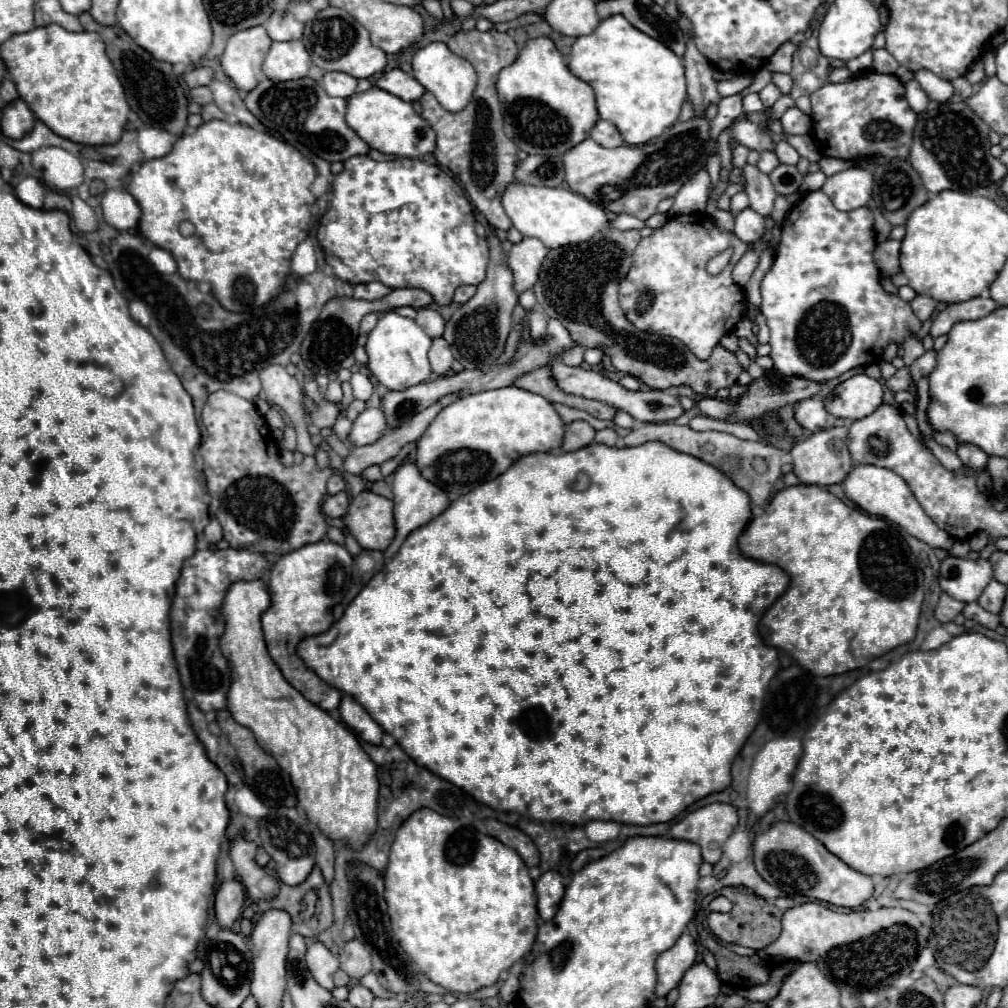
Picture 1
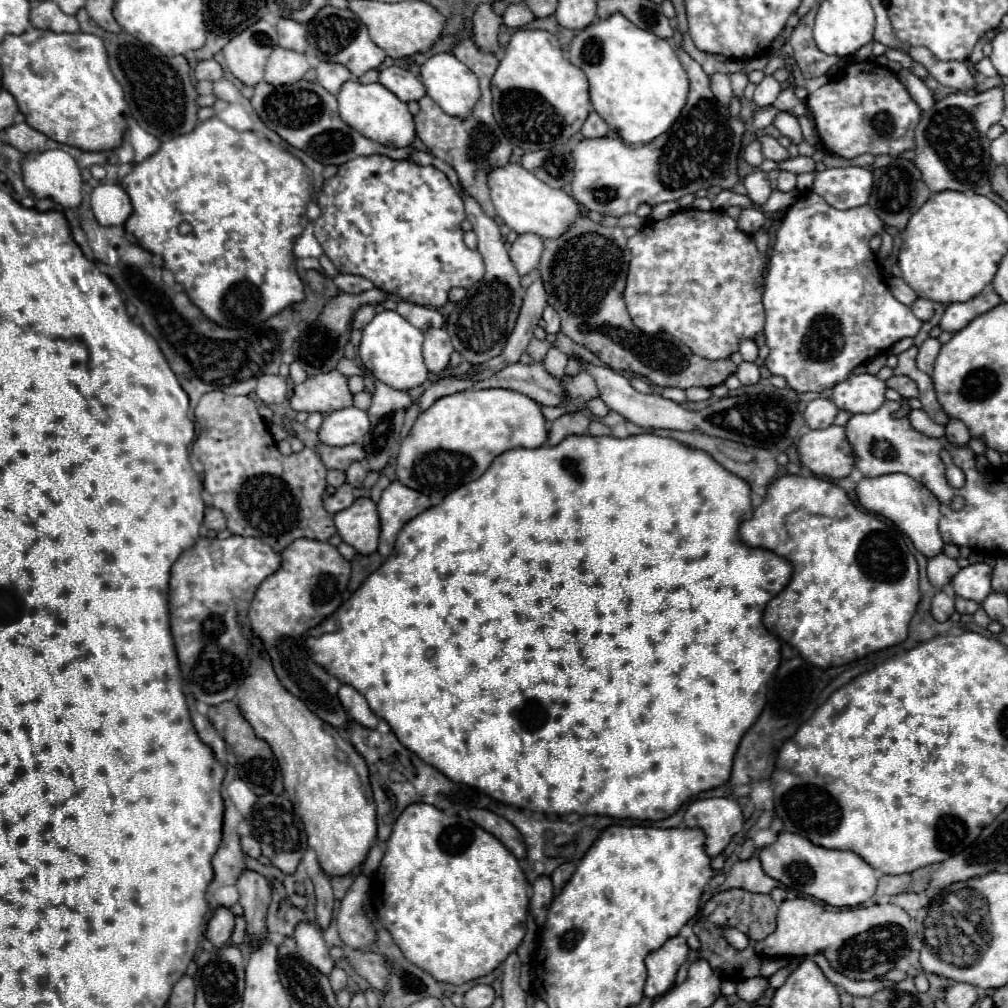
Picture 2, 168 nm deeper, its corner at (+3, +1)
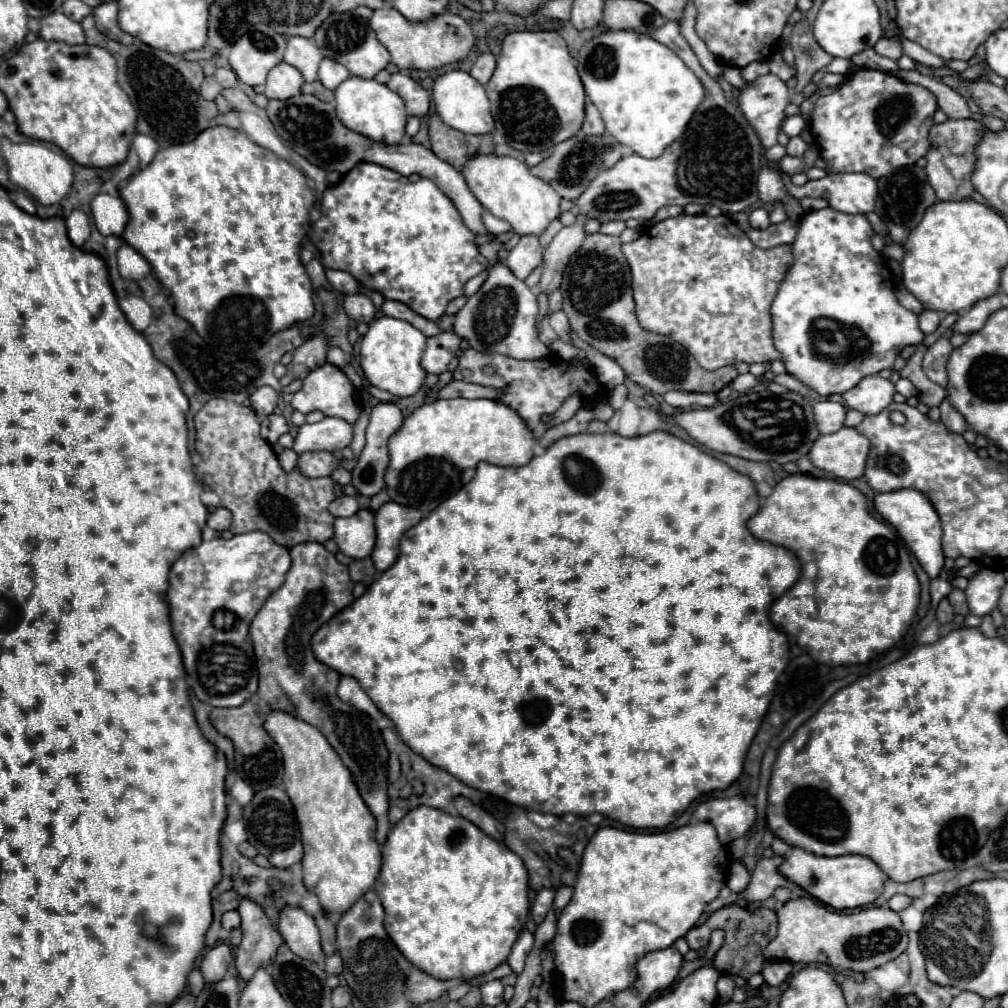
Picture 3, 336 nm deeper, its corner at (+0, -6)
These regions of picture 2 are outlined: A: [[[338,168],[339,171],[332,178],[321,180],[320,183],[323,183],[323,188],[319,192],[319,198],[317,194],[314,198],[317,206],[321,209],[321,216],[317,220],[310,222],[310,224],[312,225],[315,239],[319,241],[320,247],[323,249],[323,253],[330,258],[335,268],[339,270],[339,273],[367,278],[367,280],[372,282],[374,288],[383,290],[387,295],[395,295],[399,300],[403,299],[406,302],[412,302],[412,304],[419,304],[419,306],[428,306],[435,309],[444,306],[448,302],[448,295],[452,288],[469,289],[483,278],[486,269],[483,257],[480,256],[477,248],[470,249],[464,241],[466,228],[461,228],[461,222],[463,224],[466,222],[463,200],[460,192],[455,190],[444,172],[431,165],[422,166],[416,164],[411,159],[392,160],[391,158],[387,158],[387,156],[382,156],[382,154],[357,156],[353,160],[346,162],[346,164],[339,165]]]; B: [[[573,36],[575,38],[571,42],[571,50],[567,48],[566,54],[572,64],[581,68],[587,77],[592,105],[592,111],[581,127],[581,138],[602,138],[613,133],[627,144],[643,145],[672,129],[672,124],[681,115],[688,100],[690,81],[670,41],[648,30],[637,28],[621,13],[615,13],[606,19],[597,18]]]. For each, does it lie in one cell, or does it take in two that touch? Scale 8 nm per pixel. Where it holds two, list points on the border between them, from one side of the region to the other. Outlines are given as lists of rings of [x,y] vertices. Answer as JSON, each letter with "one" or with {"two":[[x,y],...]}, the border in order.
{"A":"one","B":{"two":[[592,111],[609,126],[611,132]]}}

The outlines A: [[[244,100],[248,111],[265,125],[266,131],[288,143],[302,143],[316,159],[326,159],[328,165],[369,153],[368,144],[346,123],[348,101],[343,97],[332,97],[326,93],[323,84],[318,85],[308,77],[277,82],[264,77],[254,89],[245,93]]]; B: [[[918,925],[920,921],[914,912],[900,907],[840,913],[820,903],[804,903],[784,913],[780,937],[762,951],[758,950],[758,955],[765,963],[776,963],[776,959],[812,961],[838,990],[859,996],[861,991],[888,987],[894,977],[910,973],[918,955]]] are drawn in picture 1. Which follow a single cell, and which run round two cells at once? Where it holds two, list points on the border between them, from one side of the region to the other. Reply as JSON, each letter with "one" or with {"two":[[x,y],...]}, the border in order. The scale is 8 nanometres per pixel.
{"A":"one","B":"one"}

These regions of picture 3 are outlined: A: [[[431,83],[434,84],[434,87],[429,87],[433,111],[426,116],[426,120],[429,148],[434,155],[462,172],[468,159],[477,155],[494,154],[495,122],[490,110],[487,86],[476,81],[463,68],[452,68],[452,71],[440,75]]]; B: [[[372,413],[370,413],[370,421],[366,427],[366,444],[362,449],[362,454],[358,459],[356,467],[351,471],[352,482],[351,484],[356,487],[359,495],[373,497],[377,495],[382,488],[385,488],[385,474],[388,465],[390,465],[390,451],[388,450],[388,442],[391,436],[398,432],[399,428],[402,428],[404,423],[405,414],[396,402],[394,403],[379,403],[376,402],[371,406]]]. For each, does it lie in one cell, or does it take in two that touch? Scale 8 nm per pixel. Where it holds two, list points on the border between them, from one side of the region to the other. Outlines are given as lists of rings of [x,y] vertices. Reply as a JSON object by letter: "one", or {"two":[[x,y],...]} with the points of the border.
{"A":{"two":[[433,111],[449,126],[462,132],[493,134]]},"B":"one"}

